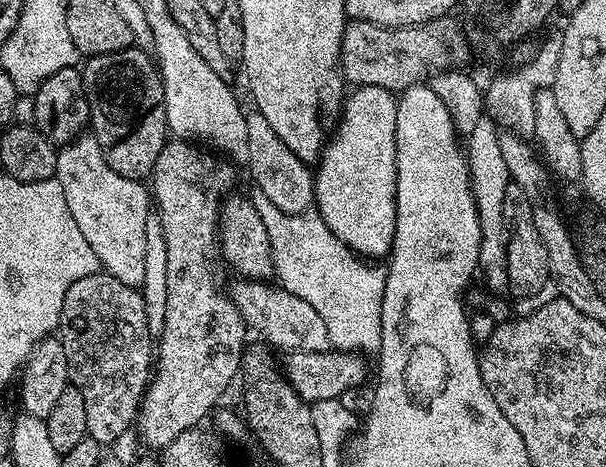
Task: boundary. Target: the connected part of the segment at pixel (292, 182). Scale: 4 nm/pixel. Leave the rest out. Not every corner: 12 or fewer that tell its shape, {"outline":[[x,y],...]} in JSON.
{"outline":[[257,112],[248,170],[285,214],[315,205],[314,174]]}

